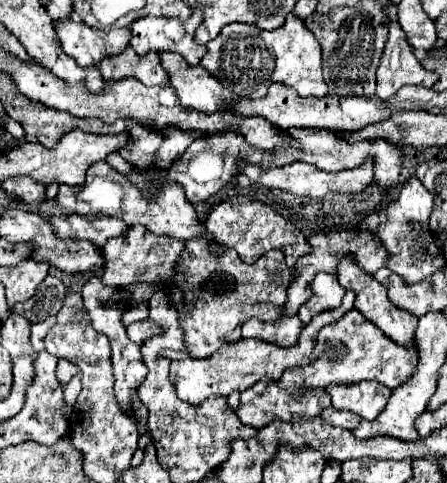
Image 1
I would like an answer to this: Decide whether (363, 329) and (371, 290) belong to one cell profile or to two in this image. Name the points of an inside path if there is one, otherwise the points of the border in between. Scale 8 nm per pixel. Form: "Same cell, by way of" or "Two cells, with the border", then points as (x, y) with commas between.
Two cells, with the border (354, 308), (372, 321), (374, 325), (377, 325), (398, 345), (408, 349), (417, 348)

